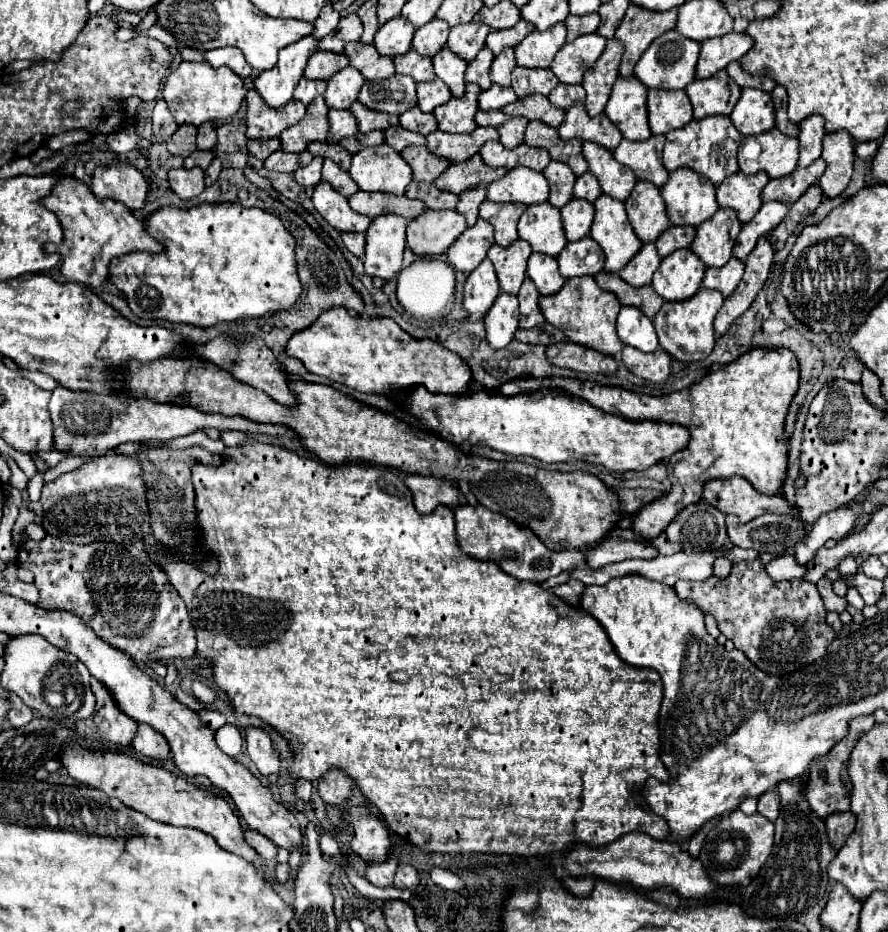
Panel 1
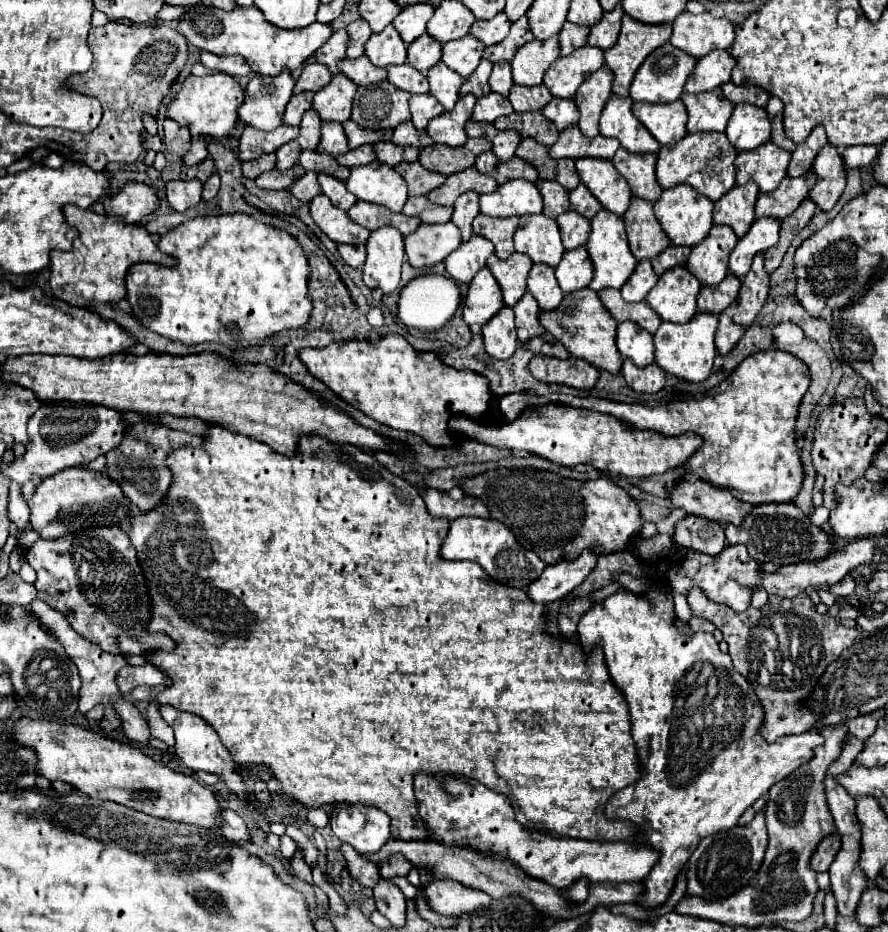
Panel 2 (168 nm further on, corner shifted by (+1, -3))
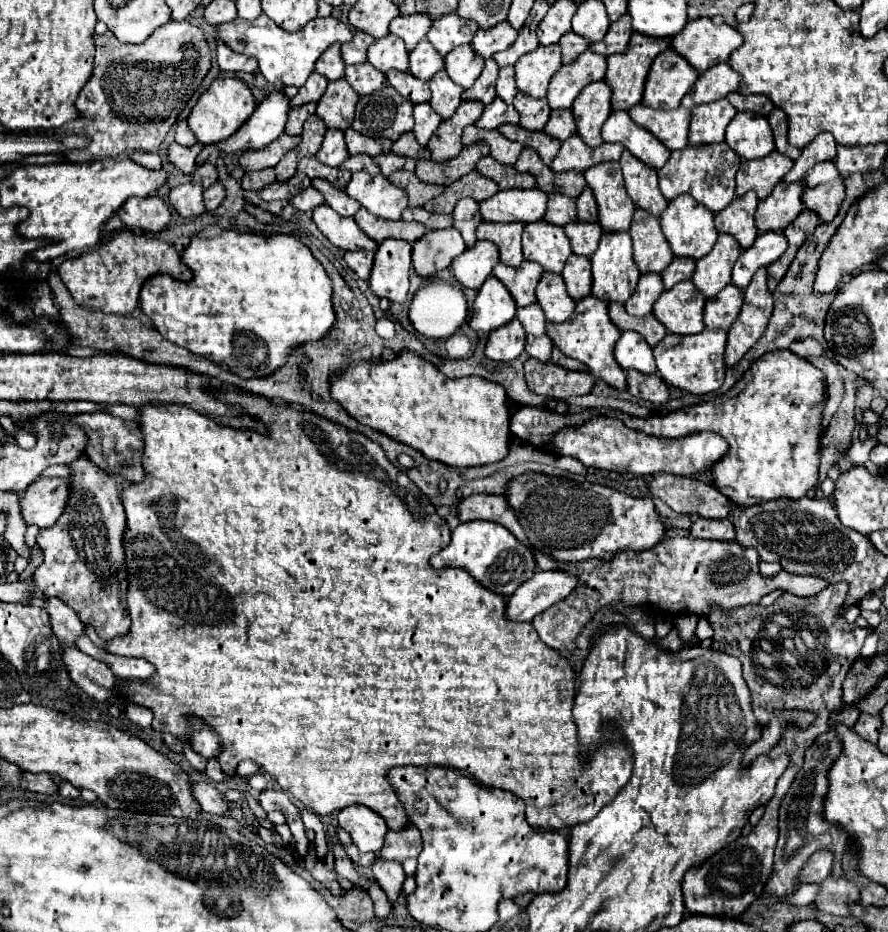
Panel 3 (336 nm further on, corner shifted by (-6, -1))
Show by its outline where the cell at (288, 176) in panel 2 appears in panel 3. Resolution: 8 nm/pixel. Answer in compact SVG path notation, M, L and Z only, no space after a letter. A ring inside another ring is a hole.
M273 182L267 188L263 188L259 194L265 202L285 200L285 198L289 198L289 188L287 188L287 182Z

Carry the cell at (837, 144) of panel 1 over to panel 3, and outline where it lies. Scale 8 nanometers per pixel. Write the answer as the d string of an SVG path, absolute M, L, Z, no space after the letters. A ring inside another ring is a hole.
M819 162L805 176L803 190L803 206L819 216L821 222L829 222L837 216L841 202L845 198L843 178L837 174L833 162Z

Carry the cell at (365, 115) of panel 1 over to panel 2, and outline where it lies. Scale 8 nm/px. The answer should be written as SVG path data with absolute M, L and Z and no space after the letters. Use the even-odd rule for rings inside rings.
M346 120L342 126L344 126L344 132L348 136L348 146L350 148L358 148L362 144L376 144L380 140L390 140L392 138L392 130L390 128L384 128L384 130L362 128L354 120Z

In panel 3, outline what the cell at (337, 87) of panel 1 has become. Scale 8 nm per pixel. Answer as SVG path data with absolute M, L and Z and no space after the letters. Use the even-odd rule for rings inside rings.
M345 78L337 82L329 82L323 98L317 102L317 116L325 122L327 128L347 130L355 116L355 104L359 96L353 94L353 88L345 82Z

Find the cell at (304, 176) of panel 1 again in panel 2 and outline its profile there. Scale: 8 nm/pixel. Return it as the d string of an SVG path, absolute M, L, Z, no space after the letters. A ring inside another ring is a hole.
M306 172L302 178L298 178L292 186L290 192L302 200L302 202L310 202L314 196L320 194L320 186L318 186L318 174L316 172Z

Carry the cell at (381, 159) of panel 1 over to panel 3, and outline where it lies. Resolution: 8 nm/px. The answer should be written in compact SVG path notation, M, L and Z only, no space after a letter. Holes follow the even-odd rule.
M357 172L351 176L351 182L347 184L345 192L371 214L385 220L399 220L401 212L407 208L405 190L393 186L381 174L371 178L365 172Z

